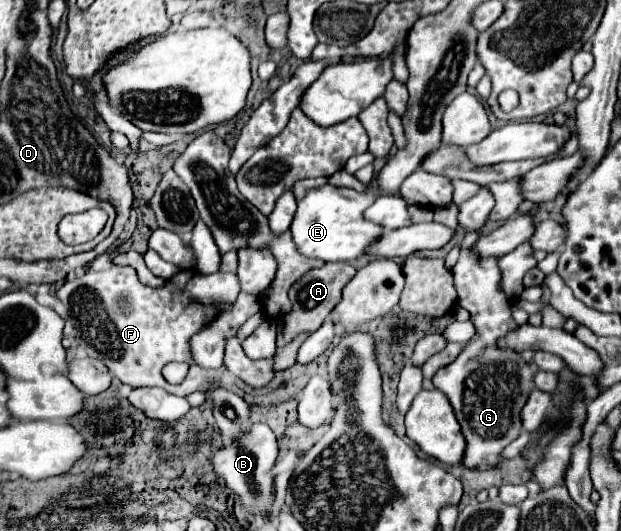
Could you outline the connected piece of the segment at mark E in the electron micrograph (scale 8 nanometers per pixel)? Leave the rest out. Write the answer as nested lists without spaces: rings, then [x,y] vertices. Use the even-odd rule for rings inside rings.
[[[323,185],[311,189],[299,203],[297,213],[291,223],[293,241],[299,249],[299,253],[307,257],[317,257],[323,261],[353,261],[365,255],[367,247],[375,243],[385,229],[381,225],[367,221],[363,211],[375,203],[375,195],[369,195],[369,191],[353,191],[349,187],[333,187]]]

